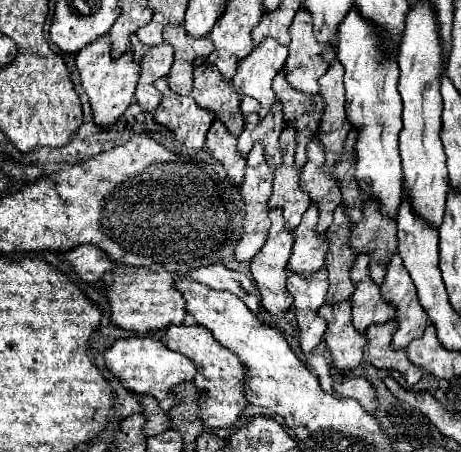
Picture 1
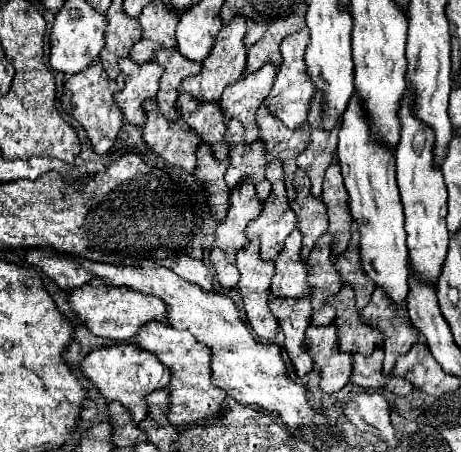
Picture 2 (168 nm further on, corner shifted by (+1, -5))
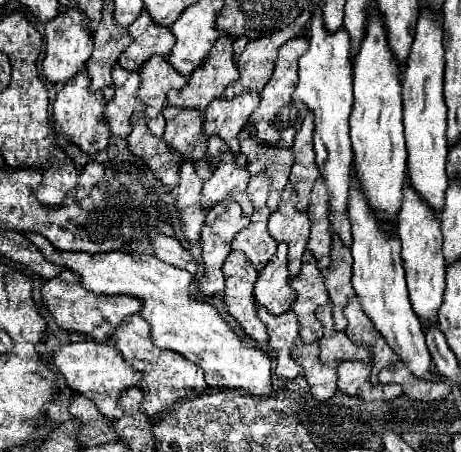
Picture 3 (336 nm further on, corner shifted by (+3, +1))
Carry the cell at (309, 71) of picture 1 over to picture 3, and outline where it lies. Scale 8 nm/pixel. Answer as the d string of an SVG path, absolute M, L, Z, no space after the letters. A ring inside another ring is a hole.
M296 37L288 43L284 43L278 51L278 59L276 59L276 67L274 73L270 77L270 81L266 83L264 91L260 93L260 105L258 109L250 115L248 119L248 127L250 127L250 135L254 133L254 139L262 145L268 147L292 147L294 135L298 133L308 107L304 103L294 103L292 101L292 93L298 81L298 59L300 55L304 55L308 51L308 39L306 37Z

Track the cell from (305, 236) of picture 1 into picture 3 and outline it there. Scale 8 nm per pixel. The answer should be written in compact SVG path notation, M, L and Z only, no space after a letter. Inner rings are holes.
M278 245L276 253L270 257L268 265L260 271L258 281L254 285L254 301L264 307L268 313L280 315L290 311L296 291L290 287L288 269L286 269L286 245Z

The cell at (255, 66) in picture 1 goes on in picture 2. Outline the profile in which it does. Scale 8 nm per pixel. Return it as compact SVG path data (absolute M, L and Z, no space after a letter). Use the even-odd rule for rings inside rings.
M264 63L258 71L244 75L240 81L226 87L226 91L222 93L222 111L226 113L226 117L236 117L238 121L242 121L242 125L246 127L246 143L258 139L256 111L270 93L276 73L278 67L274 63Z

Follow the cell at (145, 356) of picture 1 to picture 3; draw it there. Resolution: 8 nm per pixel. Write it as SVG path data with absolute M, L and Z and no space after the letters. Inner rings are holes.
M76 343L76 345L56 347L52 353L52 363L56 365L56 371L66 379L68 389L92 399L98 411L112 421L120 419L122 415L122 409L118 407L120 393L126 387L136 385L142 377L120 357L114 345L104 345L104 343Z

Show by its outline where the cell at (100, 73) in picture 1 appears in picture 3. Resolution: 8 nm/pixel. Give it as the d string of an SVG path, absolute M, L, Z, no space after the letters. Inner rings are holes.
M82 69L82 73L76 73L70 81L64 83L64 87L58 91L56 101L54 101L54 131L62 133L70 143L74 143L80 151L88 155L96 155L98 151L106 149L108 139L110 139L110 129L102 117L102 111L106 103L114 97L112 87L104 87L98 93L90 93L90 77Z

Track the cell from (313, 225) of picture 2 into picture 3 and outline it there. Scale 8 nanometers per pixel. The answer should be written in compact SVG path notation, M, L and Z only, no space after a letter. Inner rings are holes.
M290 185L284 187L282 197L280 197L280 207L276 213L270 215L268 221L268 231L278 243L288 245L288 273L290 279L300 273L302 265L302 253L308 243L308 215L296 211L296 197Z

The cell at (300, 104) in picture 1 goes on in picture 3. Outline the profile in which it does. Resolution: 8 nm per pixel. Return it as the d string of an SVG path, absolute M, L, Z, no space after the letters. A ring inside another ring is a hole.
M242 129L240 131L240 153L244 153L246 157L246 165L250 175L256 173L268 173L270 181L272 181L272 189L268 193L268 209L274 213L278 209L278 201L280 201L280 193L288 183L288 175L290 175L290 167L292 167L292 149L282 149L282 147L264 147L258 145L252 137L250 137L250 129Z

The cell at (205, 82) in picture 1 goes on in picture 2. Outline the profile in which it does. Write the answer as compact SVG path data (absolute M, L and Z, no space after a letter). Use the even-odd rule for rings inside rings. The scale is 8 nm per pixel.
M182 93L178 95L178 109L200 139L212 143L216 157L226 159L230 153L230 145L224 141L228 119L222 115L218 103L198 103L198 99L190 99L190 95Z

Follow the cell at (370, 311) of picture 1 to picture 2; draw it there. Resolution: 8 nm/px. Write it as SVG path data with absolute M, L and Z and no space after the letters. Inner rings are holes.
M342 287L330 303L336 307L334 323L338 327L340 351L370 355L376 345L382 345L382 333L374 331L374 327L366 327L366 323L358 319L362 311L356 309L354 291L350 291L350 287Z

